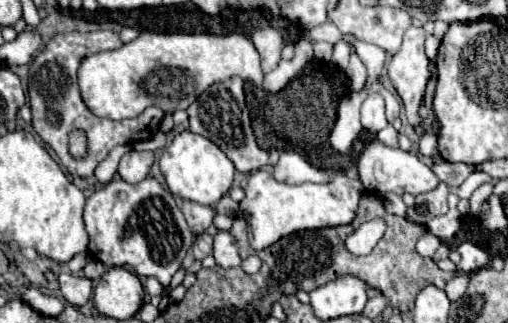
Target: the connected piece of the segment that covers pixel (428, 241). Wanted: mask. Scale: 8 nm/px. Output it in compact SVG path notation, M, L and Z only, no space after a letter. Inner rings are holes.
M428 232L418 240L416 250L424 257L432 257L440 244L440 240L432 233Z

